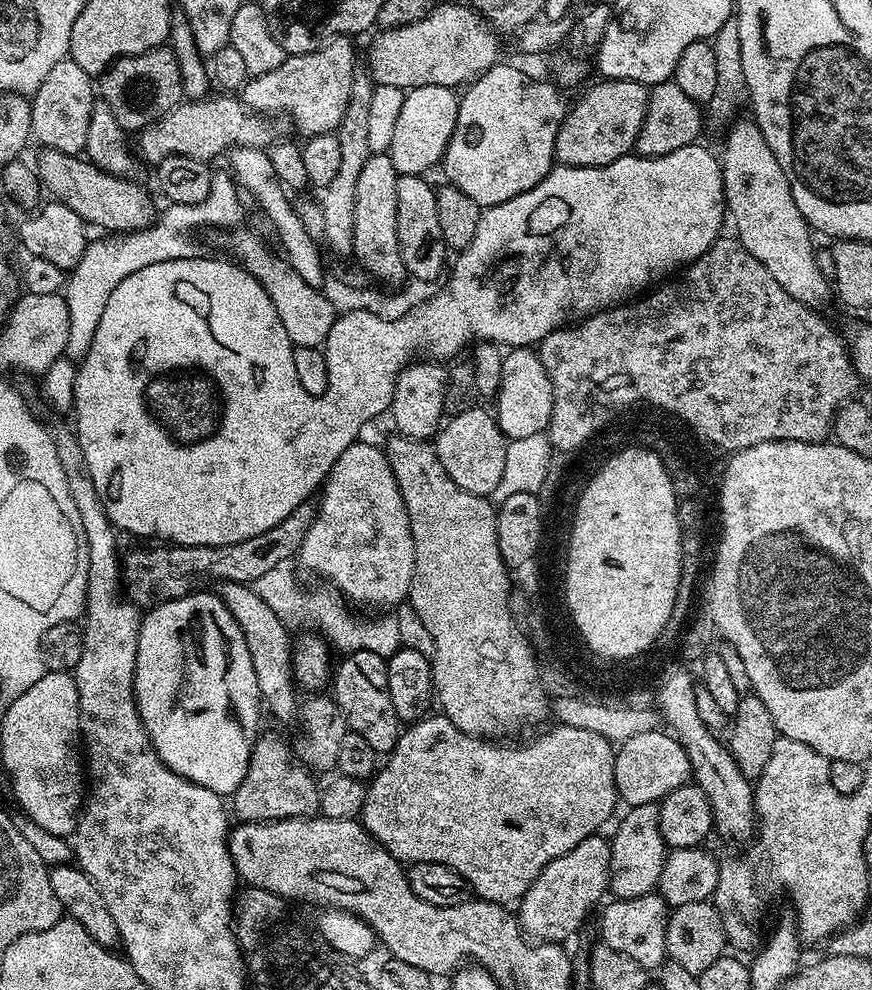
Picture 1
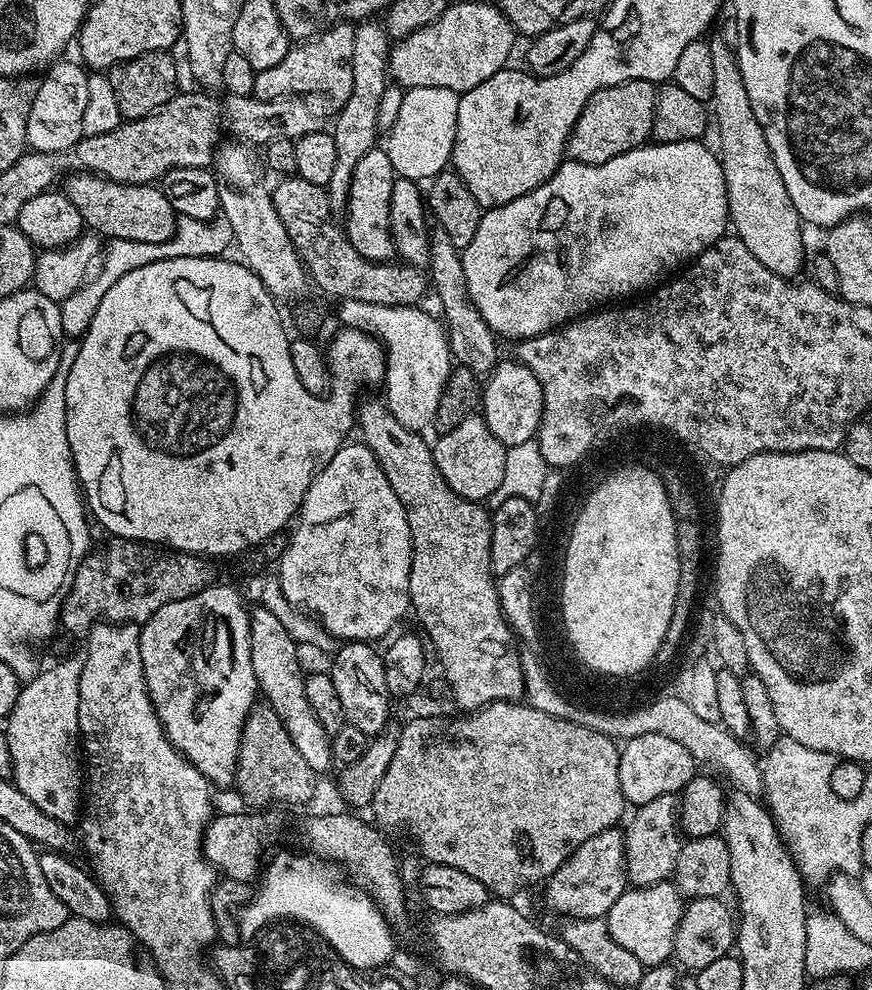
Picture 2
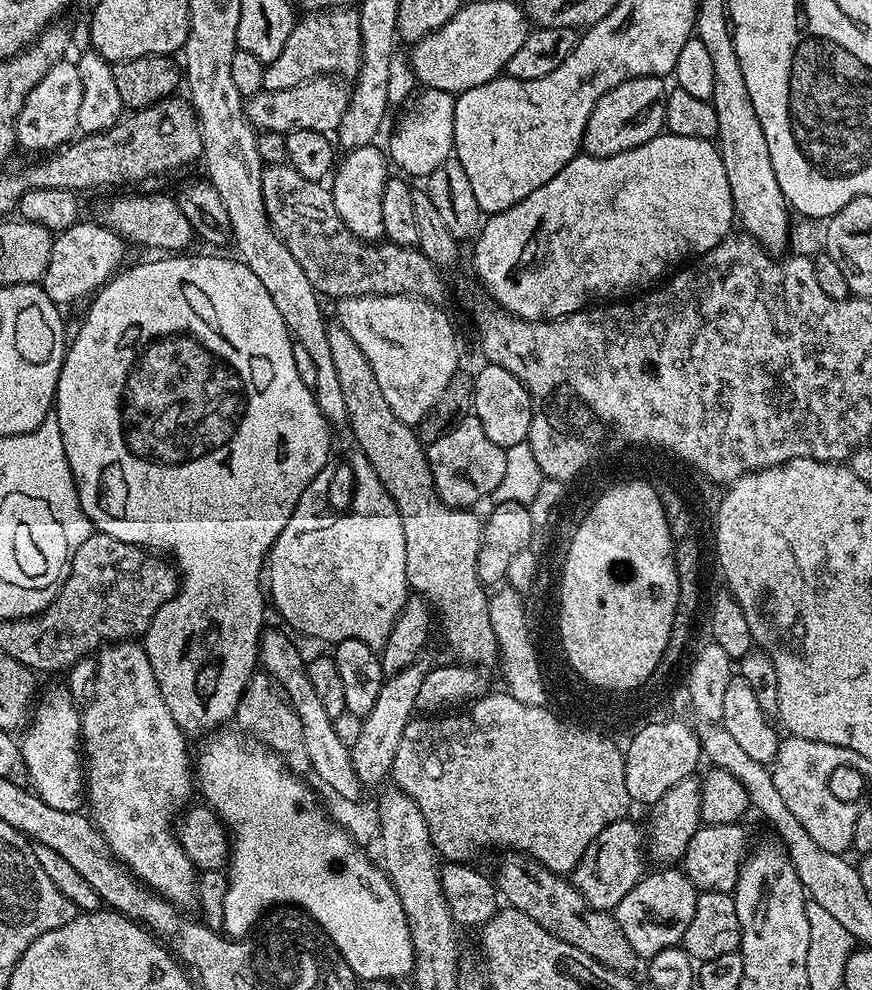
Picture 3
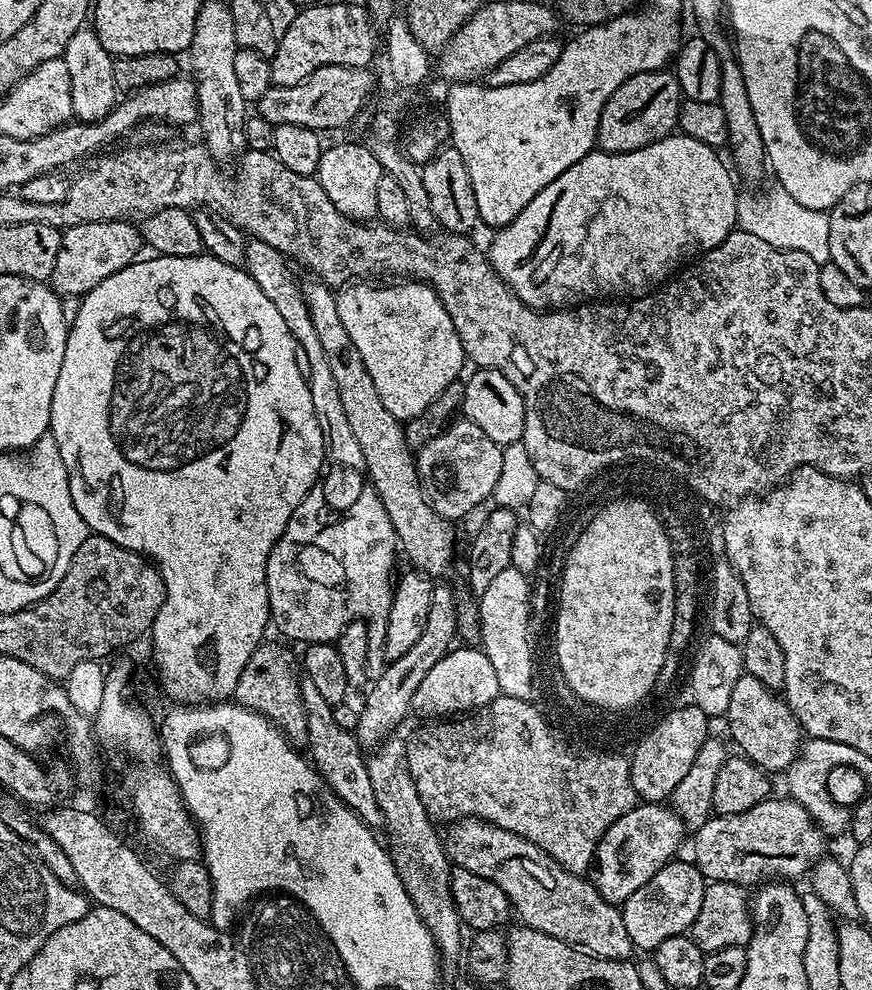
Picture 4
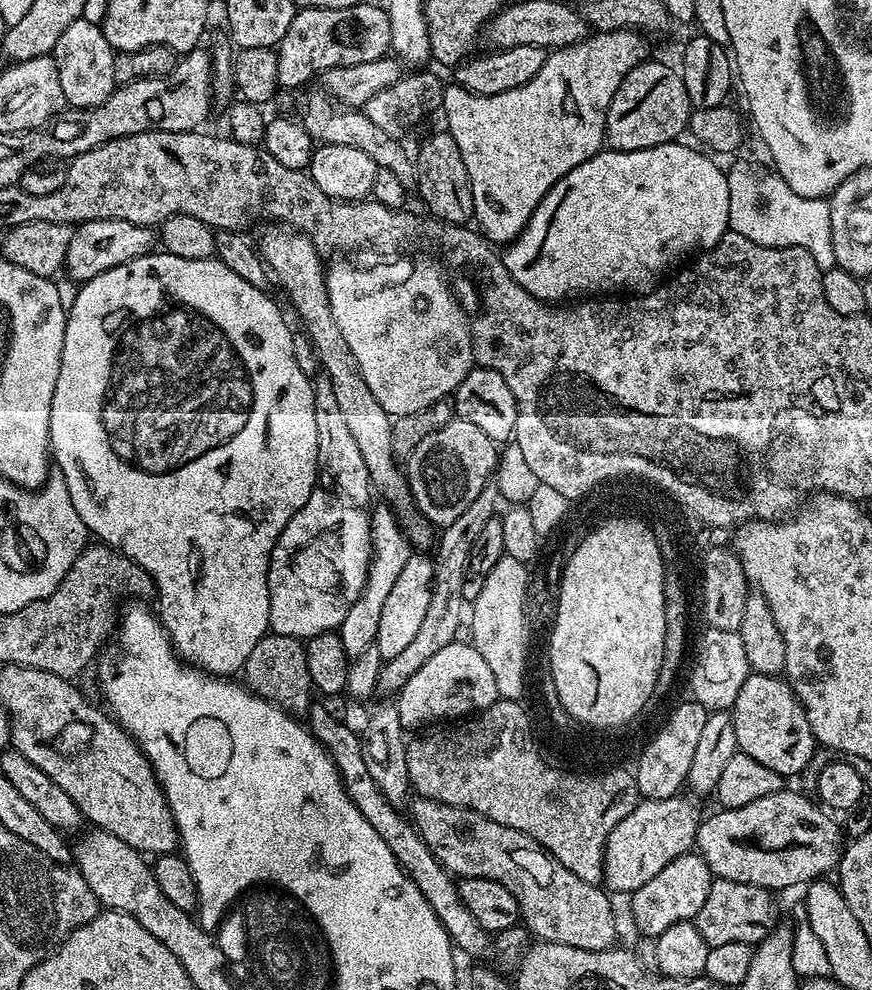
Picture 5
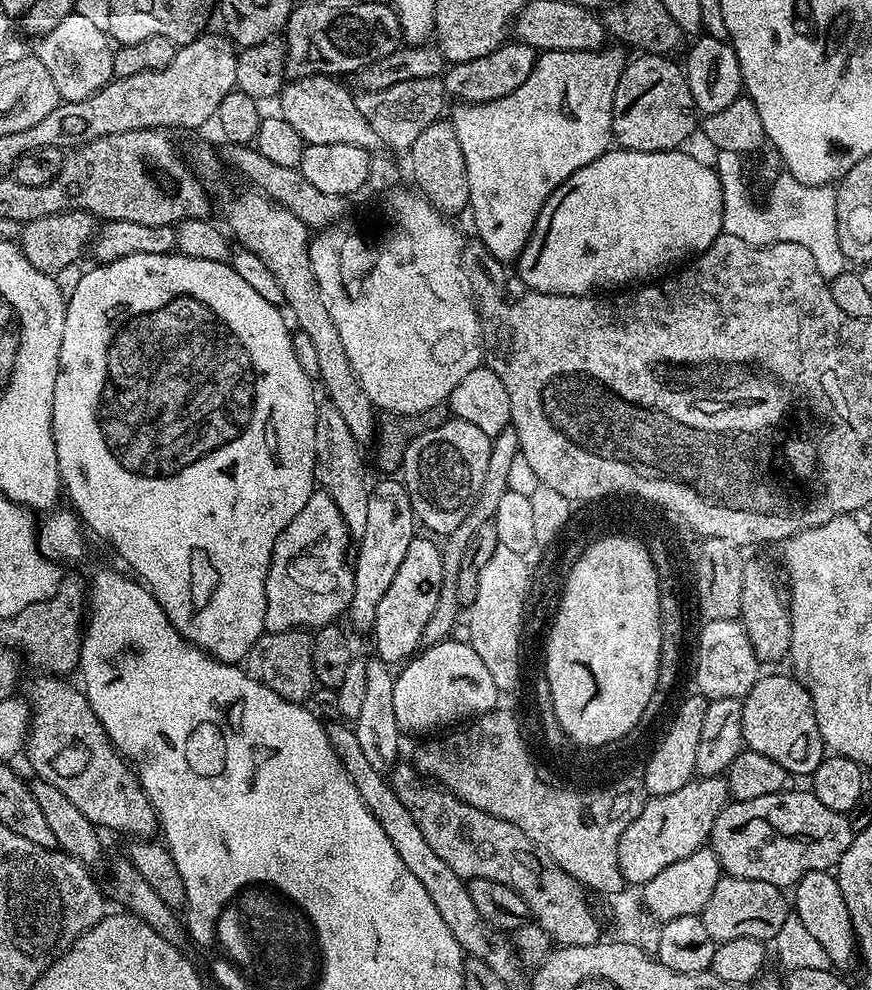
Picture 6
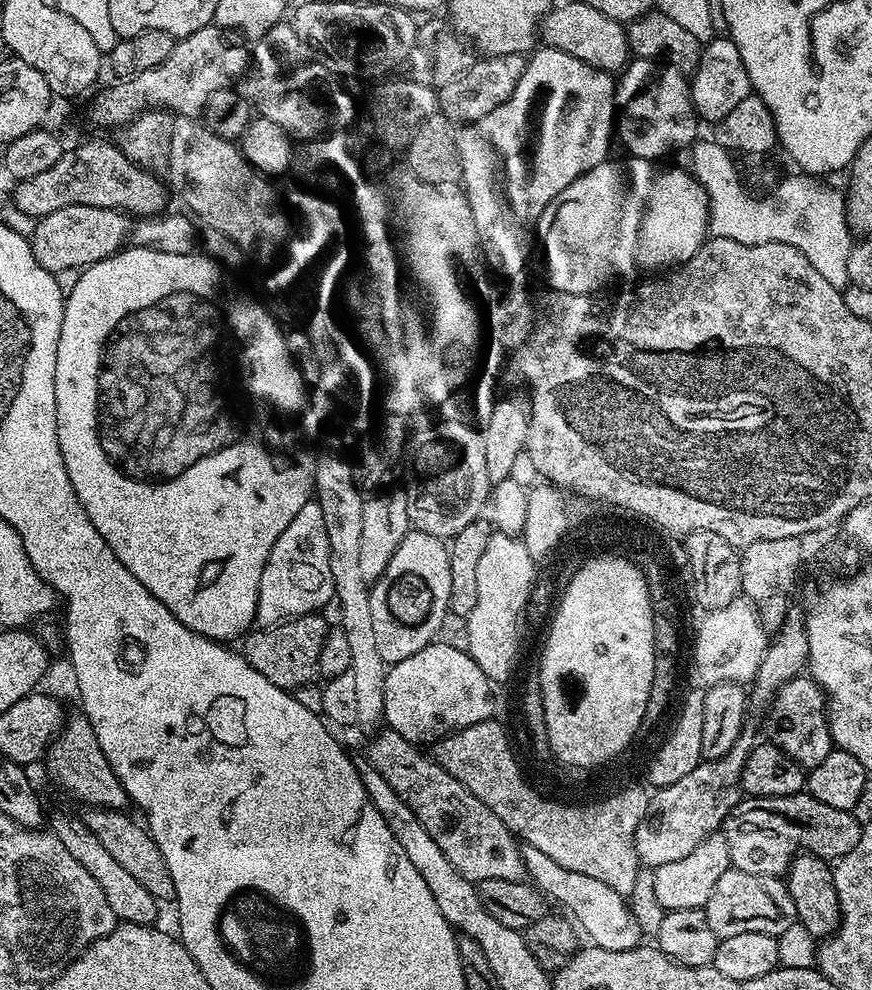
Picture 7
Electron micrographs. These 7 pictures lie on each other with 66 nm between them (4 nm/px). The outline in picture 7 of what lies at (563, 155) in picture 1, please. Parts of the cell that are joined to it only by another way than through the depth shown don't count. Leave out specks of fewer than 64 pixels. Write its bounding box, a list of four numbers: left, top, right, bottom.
[614,59,698,161]

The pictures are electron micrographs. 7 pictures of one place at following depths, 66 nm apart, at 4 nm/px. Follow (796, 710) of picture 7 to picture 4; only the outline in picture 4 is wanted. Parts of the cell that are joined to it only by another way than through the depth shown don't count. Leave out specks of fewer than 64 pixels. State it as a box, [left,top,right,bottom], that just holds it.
[726,675,802,774]

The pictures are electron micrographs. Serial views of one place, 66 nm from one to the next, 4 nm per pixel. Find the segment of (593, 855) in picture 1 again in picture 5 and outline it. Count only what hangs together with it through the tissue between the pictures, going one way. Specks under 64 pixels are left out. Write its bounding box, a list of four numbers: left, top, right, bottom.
[604,794,702,893]

